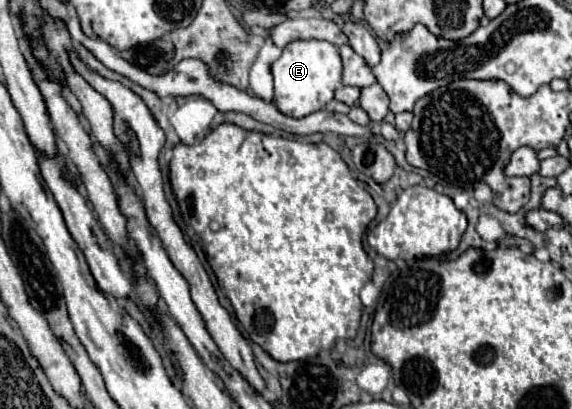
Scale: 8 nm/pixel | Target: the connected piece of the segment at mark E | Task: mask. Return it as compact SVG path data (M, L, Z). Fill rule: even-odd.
M295 40L283 48L279 60L273 62L275 76L275 106L291 116L303 118L315 110L323 110L333 100L335 90L341 86L341 56L339 48L323 40Z

